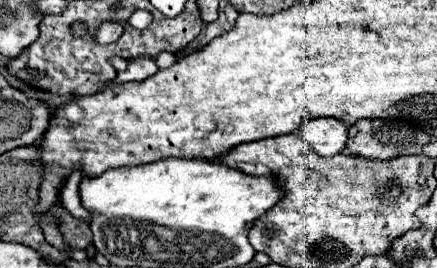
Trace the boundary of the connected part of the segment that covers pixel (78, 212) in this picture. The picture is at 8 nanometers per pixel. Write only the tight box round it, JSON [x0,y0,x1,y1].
[61,170,91,224]

